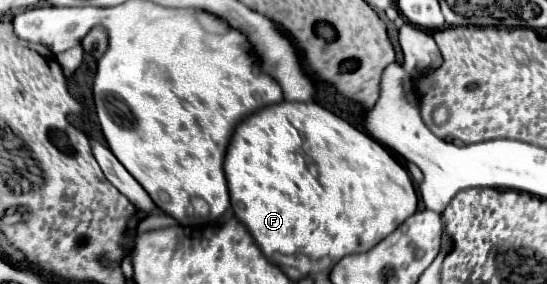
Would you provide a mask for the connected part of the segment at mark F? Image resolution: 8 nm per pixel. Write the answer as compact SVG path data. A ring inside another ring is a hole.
M281 101L281 103L275 103L275 105L263 107L263 109L255 111L253 115L249 115L247 119L243 119L231 135L231 141L229 141L229 147L227 147L227 153L225 153L223 169L225 169L225 177L227 177L227 185L229 185L233 213L239 217L239 221L243 221L247 225L253 239L257 241L257 245L261 247L261 251L265 253L265 257L269 261L273 261L273 257L277 253L279 255L307 255L313 261L319 261L323 257L331 257L333 261L341 261L347 255L365 253L371 247L375 247L379 241L383 241L387 235L391 235L391 231L395 231L407 217L411 217L417 211L417 195L415 195L413 181L411 181L409 173L379 143L375 143L369 135L355 129L345 119L337 117L335 113L331 113L329 109L325 109L317 103Z

